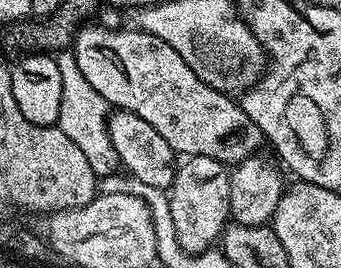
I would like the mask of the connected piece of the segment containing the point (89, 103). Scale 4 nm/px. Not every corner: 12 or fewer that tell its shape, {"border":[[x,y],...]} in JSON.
{"border":[[72,51],[55,59],[63,86],[56,127],[98,177],[121,163],[111,105],[83,78]]}

